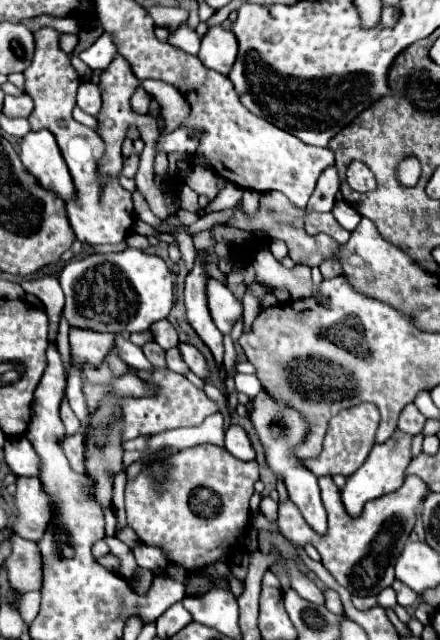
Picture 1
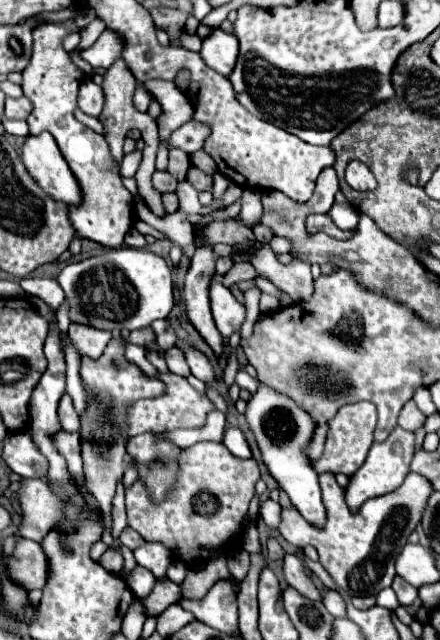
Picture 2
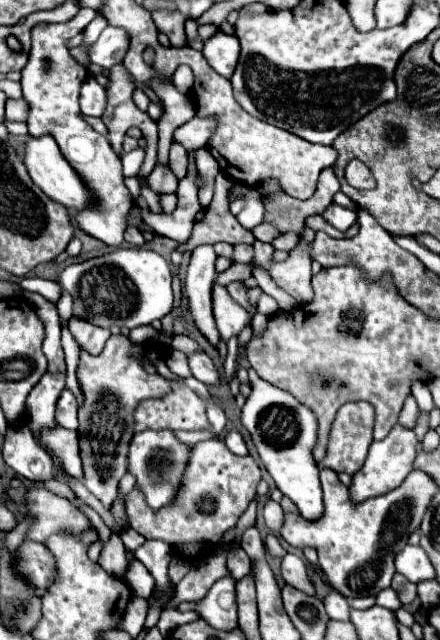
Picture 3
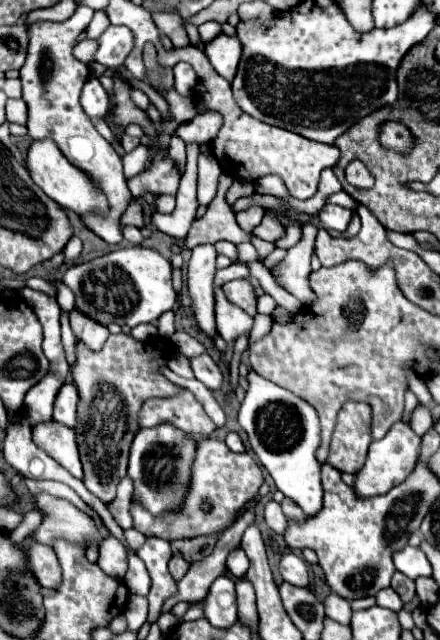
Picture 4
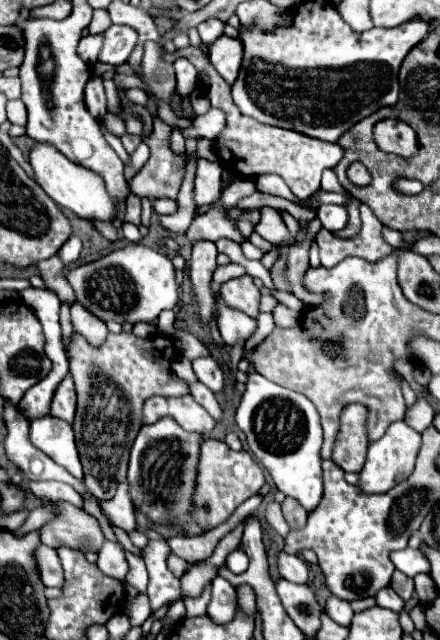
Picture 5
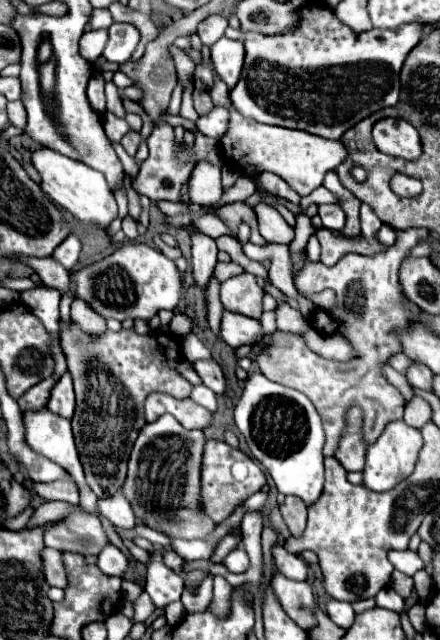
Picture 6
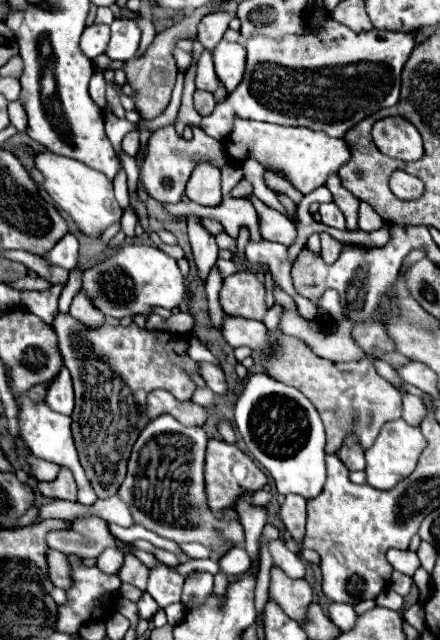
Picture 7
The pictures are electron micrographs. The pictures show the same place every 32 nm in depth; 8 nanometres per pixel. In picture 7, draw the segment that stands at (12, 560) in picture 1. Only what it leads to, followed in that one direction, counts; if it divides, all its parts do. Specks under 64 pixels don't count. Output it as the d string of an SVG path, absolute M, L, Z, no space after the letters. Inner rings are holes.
M48 550L48 574L58 588L62 588L62 590L72 588L72 566L68 564L66 554Z

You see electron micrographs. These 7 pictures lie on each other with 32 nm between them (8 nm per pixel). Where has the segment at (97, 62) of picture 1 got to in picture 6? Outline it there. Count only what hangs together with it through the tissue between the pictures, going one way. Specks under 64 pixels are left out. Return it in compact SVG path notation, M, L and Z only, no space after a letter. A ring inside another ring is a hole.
M114 22L110 26L110 40L108 40L102 56L108 62L124 64L126 60L132 58L132 52L136 50L138 40L140 40L140 32L136 32L136 28L132 24Z

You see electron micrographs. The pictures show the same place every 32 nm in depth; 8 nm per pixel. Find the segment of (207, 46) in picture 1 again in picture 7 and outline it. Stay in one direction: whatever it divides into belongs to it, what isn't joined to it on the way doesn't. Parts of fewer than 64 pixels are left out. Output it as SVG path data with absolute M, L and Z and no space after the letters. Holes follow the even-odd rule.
M220 40L220 44L212 52L212 58L214 58L214 68L216 68L220 82L224 84L226 92L232 94L238 88L240 80L244 78L246 48L238 42Z

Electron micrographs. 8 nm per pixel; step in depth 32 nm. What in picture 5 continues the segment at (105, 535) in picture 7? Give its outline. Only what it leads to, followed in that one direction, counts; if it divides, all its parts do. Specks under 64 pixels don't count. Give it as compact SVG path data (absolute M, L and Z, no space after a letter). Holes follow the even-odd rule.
M60 502L58 516L42 526L42 544L50 548L76 548L80 552L100 552L104 544L104 532L98 520L84 510Z

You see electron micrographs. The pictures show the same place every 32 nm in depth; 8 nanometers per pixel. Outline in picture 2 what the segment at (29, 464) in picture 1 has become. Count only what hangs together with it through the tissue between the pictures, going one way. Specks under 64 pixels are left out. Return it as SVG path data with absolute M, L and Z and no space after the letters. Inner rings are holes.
M24 428L20 432L6 434L4 440L4 462L22 478L40 478L46 480L48 460L36 450L30 432Z

